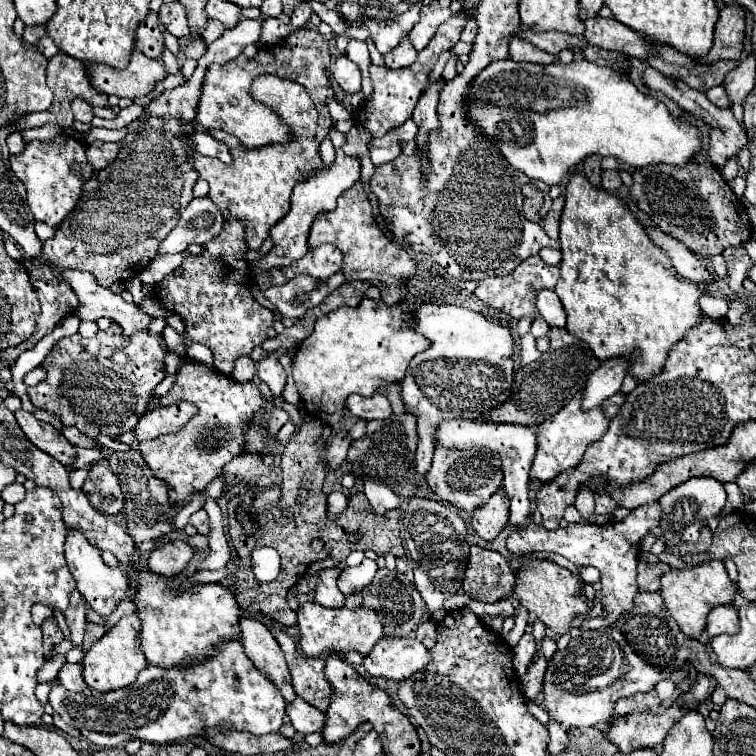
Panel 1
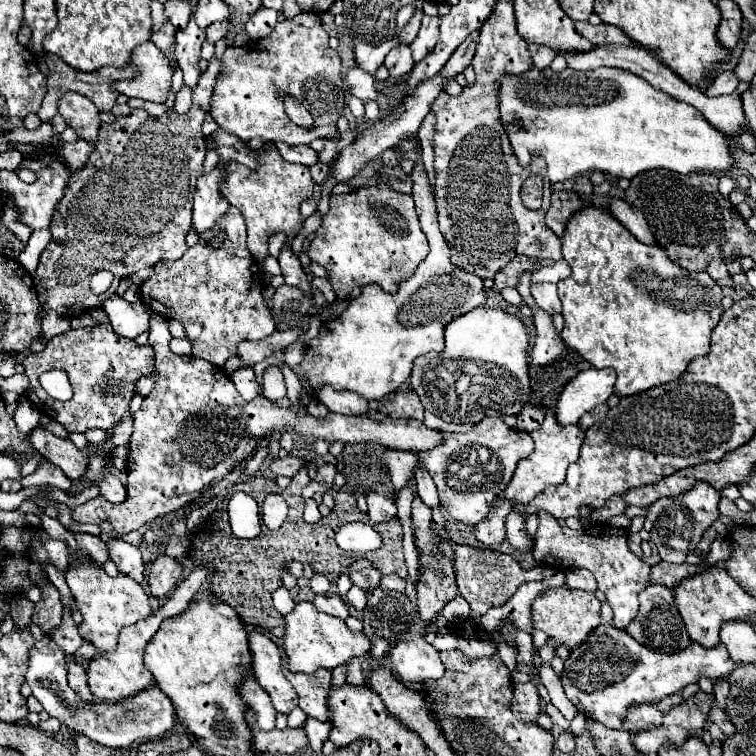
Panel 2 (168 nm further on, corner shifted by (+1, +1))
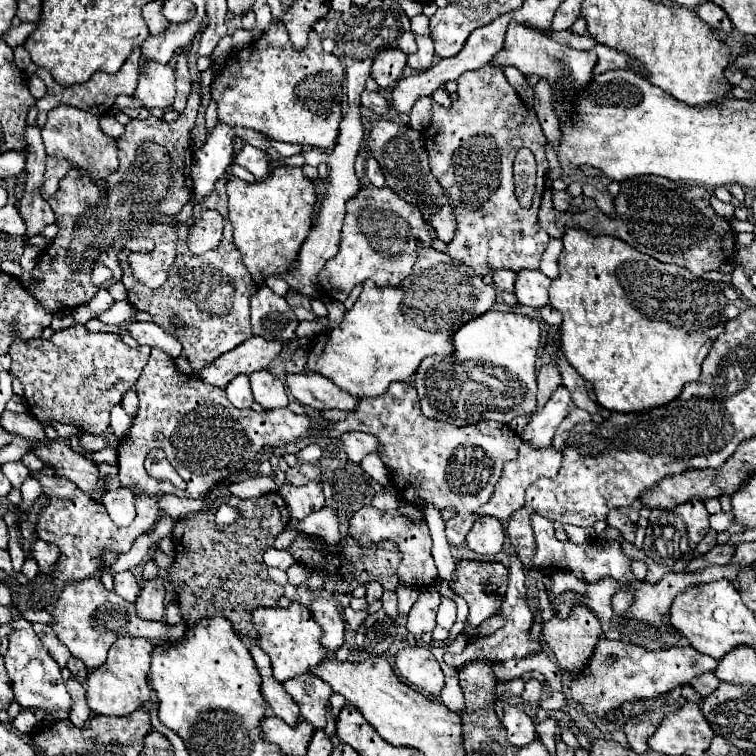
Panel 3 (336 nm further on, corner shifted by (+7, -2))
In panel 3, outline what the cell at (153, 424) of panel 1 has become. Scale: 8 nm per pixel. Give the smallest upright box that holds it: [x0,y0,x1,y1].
[80,433,110,453]

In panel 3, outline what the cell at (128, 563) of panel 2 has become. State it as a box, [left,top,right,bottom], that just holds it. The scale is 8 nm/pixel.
[114,571,140,603]

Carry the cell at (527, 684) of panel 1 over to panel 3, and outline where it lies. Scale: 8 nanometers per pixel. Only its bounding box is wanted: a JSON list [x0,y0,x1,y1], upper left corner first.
[502,703,536,747]

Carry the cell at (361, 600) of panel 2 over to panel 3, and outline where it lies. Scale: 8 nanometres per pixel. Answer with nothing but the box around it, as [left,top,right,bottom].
[342,607,368,629]

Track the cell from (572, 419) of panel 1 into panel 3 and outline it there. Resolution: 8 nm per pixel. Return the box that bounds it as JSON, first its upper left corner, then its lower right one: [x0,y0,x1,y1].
[478,441,562,521]

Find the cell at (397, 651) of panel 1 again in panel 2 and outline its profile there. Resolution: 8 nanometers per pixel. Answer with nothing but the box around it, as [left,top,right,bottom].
[388,638,446,682]

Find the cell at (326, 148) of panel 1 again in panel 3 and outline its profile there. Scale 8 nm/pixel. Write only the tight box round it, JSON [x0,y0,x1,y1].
[192,123,272,201]

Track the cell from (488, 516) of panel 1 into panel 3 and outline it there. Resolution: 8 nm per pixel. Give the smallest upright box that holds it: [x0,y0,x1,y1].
[466,517,504,555]

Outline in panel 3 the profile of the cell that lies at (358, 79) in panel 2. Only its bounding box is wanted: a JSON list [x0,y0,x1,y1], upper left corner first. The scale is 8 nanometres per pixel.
[360,91,390,115]

